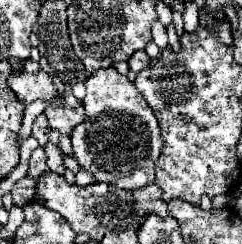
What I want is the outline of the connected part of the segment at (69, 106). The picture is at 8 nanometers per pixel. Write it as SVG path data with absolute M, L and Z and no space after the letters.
M70 84L65 85L62 100L64 100L64 108L56 108L54 104L48 104L44 112L52 128L56 128L60 134L70 134L72 128L84 120L84 106L80 100L72 96Z

